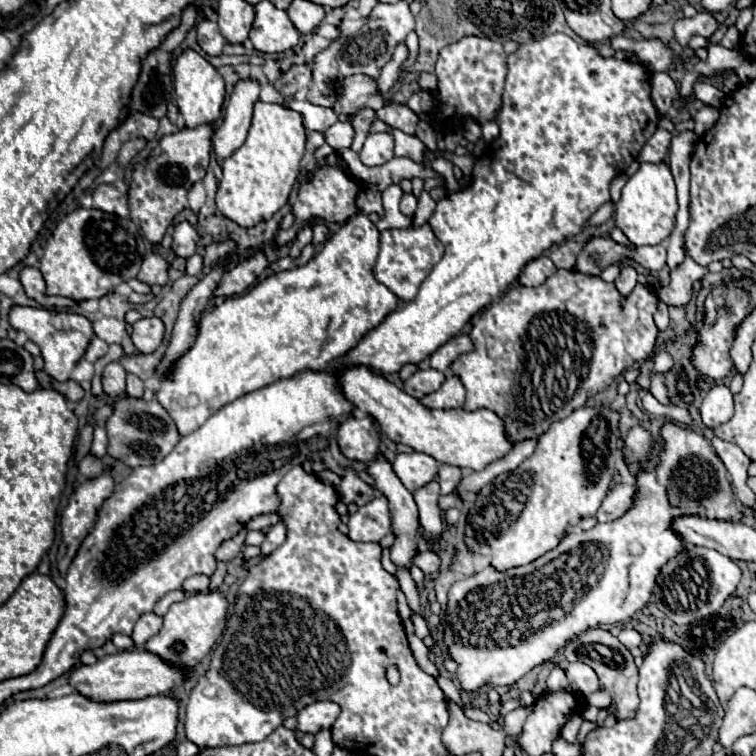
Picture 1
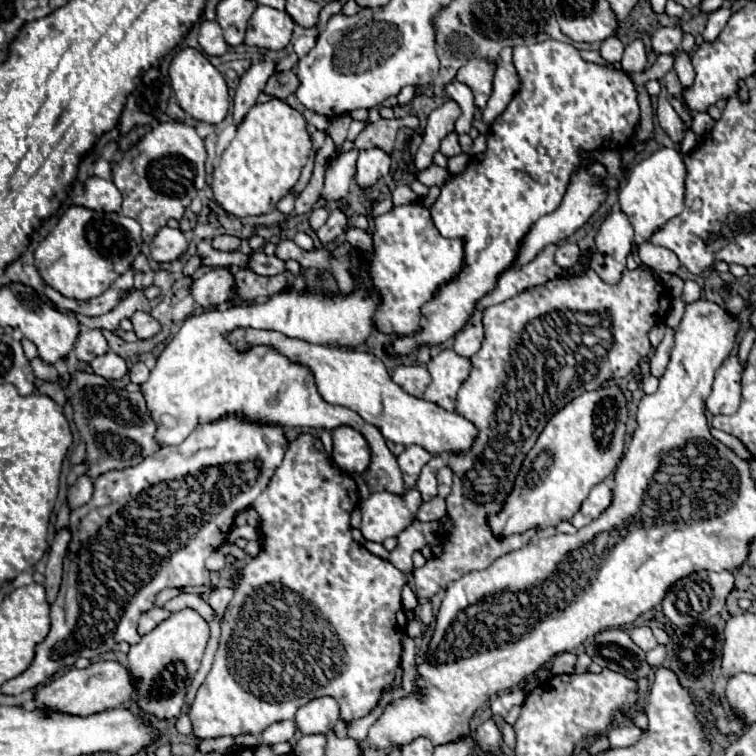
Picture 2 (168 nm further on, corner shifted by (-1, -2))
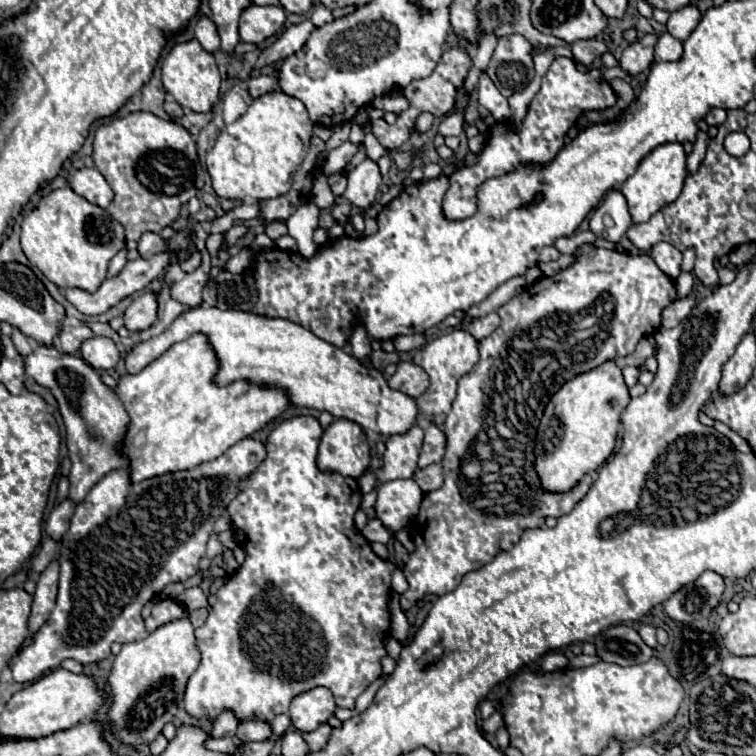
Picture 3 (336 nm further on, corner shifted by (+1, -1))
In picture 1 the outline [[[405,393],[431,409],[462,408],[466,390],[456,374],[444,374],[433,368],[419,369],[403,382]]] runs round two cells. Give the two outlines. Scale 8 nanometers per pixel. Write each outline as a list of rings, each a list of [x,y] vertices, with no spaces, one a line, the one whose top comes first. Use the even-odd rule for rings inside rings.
[[[433,368],[419,369],[403,382],[403,389],[411,397],[420,400],[424,395],[437,391],[445,379],[446,374],[441,373],[441,371],[436,371]]]
[[[446,374],[441,387],[433,393],[424,395],[420,402],[431,409],[462,408],[466,398],[466,390],[456,374]]]

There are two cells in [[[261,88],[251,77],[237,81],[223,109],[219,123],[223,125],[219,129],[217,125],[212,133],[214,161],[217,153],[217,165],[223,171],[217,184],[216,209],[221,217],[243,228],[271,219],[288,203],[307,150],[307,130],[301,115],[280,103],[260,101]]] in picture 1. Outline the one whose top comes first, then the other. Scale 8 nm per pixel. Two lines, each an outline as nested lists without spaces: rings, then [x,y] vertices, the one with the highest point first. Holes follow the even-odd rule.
[[[251,77],[237,81],[234,86],[219,123],[223,125],[219,129],[217,125],[212,133],[213,155],[215,161],[217,153],[217,165],[223,164],[233,151],[245,143],[261,88],[260,83]]]
[[[257,100],[245,143],[220,165],[223,177],[215,195],[219,215],[249,228],[277,214],[288,203],[289,193],[299,181],[301,159],[307,150],[306,137],[307,130],[297,111],[280,103]]]

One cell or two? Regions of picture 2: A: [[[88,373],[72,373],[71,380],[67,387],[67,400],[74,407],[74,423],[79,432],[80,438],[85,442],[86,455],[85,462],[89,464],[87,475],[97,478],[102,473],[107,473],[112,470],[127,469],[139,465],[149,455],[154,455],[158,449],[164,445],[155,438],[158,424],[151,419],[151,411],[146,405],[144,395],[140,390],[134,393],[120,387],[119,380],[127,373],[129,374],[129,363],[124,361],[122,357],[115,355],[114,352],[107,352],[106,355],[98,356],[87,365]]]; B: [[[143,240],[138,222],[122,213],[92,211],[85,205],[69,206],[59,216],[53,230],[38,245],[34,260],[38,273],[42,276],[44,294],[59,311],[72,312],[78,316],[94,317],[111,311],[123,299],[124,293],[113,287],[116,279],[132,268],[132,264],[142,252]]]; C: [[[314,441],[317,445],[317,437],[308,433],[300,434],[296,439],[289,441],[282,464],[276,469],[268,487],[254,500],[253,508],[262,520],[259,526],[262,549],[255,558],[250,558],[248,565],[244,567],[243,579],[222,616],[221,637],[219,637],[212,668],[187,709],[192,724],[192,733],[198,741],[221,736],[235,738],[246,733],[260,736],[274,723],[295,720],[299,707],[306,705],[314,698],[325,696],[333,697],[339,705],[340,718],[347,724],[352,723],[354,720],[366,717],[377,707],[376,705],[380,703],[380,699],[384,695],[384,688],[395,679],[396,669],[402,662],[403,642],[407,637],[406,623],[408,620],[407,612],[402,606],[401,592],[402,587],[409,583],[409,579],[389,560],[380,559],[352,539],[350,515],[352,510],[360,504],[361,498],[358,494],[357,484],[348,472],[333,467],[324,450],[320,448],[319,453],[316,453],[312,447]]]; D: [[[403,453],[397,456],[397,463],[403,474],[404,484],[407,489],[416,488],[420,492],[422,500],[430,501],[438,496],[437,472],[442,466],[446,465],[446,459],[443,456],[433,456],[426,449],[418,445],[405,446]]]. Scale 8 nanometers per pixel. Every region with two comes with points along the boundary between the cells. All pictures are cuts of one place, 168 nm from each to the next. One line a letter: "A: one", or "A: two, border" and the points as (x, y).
A: two, border (89, 370), (106, 379), (117, 381)
B: two, border (45, 285), (48, 284), (64, 296), (82, 300), (97, 296), (107, 288), (112, 287)
C: one
D: two, border (433, 456), (421, 468), (415, 482), (415, 487)

